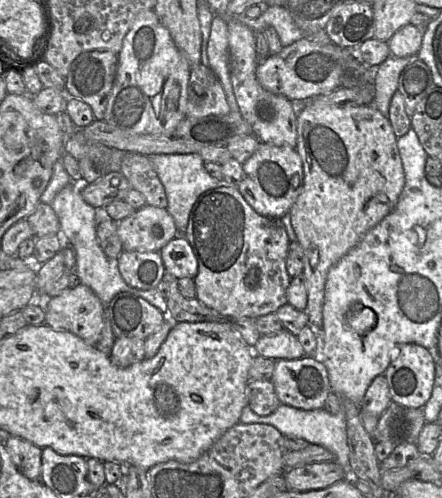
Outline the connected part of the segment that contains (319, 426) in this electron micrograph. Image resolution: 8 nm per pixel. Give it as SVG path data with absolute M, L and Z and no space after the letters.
M281 403L270 415L259 416L247 405L242 410L239 422L242 424L260 423L272 425L284 437L302 438L310 444L320 445L333 454L334 461L344 469L347 476L352 476L352 468L349 461L350 450L347 442L346 417L342 409L337 414L332 415L324 408L308 411Z

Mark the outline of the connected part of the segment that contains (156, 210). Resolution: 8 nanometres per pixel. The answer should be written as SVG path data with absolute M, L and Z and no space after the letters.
M145 205L118 222L117 232L125 251L159 251L178 234L166 208Z

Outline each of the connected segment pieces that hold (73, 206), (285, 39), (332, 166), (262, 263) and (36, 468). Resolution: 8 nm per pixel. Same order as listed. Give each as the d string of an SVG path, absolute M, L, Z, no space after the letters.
M77 183L64 187L54 198L50 206L54 209L60 222L60 235L64 242L70 242L76 251L75 272L80 283L88 286L100 299L106 310L112 298L120 292L130 292L145 299L163 314L167 314L168 307L166 300L161 296L156 288L142 290L129 286L122 278L117 265L117 260L105 255L101 249L96 235L96 225L101 217L100 211L88 204L81 195L81 190Z
M285 6L264 7L263 13L258 18L250 18L246 14L236 17L255 33L261 33L268 27L274 28L283 47L305 37L296 25L290 10Z
M305 105L297 115L297 146L304 171L303 190L289 214L297 241L303 250L309 325L317 331L323 326L324 290L329 269L353 249L365 234L390 214L405 185L405 173L397 137L388 117L373 105L312 108Z
M224 184L223 186L208 190L200 195L191 209L188 225L184 235L189 242L198 263L198 272L193 278L196 289L196 298L208 308L217 311L225 317L240 319L256 318L270 313L275 313L281 306L288 303L287 291L291 277L286 269L286 257L290 241L282 219L266 217L258 214L241 195L238 187Z
M15 436L7 439L5 447L19 472L30 480L40 480L42 448Z

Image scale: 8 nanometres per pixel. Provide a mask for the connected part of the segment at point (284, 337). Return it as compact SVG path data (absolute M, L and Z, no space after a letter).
M287 330L279 333L261 336L254 346L254 353L275 361L294 360L305 356L302 345L297 336Z

